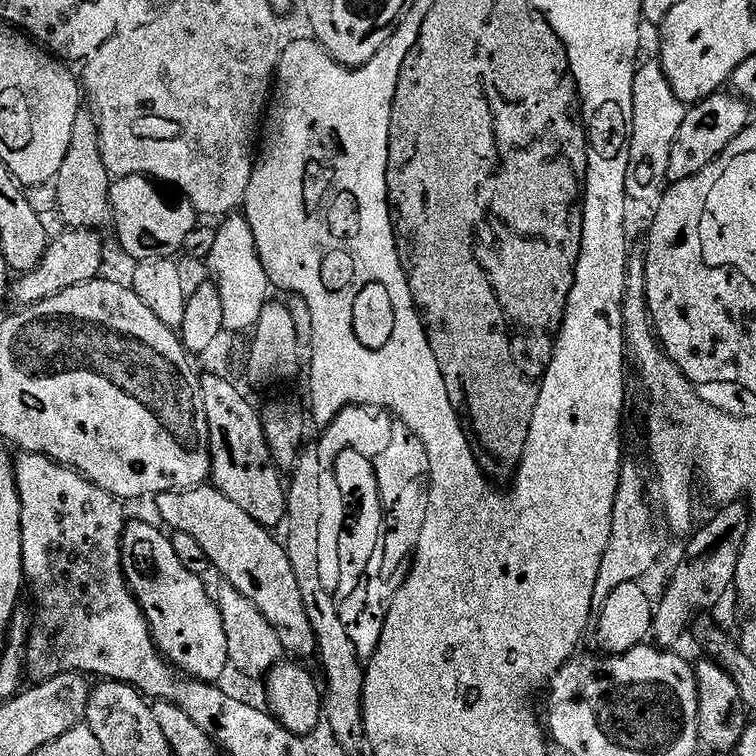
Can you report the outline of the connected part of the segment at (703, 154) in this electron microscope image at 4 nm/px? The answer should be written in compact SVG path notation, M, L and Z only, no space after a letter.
M721 90L716 95L701 100L699 104L691 105L685 111L682 130L678 130L678 138L670 154L669 181L685 180L710 166L710 162L721 156L730 146L730 142L734 142L734 138L738 138L738 134L742 134L742 130L748 127L750 123L748 101L742 96L735 94L727 96L726 93L727 91Z

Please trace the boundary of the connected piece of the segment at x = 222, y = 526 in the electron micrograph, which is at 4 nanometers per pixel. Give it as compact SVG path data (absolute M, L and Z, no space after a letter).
M212 484L161 492L155 497L154 504L161 518L170 526L169 529L196 538L211 567L220 571L234 590L250 598L266 622L274 626L285 653L293 652L296 658L317 655L316 635L310 626L306 606L302 606L302 590L298 590L298 578L294 578L294 566L290 566L288 549L273 537L275 535L269 529L250 518Z

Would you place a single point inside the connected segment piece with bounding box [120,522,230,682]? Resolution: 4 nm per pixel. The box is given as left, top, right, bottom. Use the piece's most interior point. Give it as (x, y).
(185, 620)

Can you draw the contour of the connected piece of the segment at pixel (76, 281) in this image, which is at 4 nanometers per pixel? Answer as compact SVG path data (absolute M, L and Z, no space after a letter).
M77 228L75 230L64 230L64 233L61 234L60 237L53 239L51 243L48 245L48 249L46 250L46 254L42 258L42 262L38 265L33 272L25 272L23 275L19 277L20 280L15 281L14 284L14 300L17 300L17 305L27 306L29 304L37 304L38 302L42 302L46 298L54 298L54 294L62 294L62 290L70 290L70 286L78 286L79 284L85 284L86 282L90 282L91 280L97 279L101 275L100 267L104 264L104 240L100 237L101 233L99 231L93 230L91 228Z

